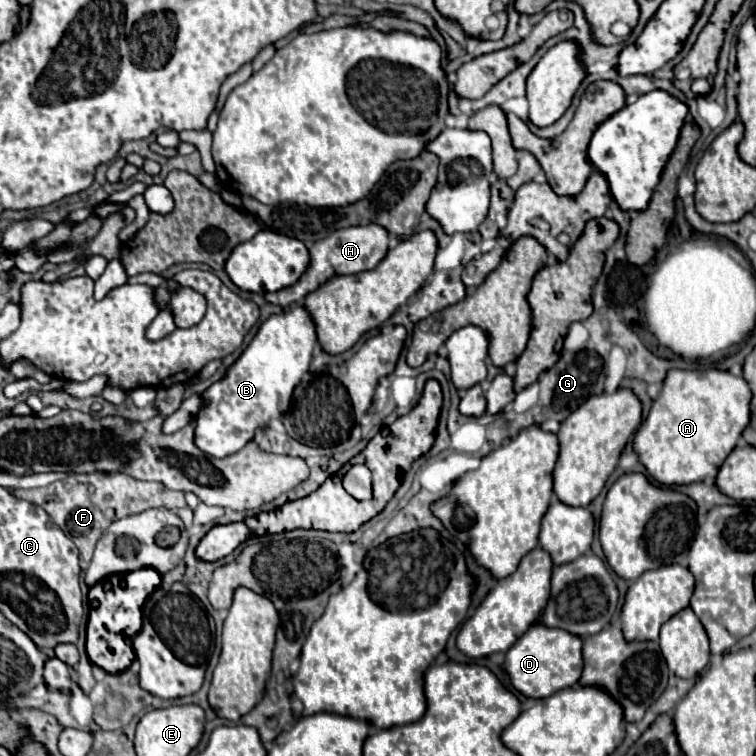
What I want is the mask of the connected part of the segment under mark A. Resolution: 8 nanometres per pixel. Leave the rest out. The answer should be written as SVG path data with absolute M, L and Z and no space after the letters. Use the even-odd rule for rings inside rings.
M672 369L664 379L664 389L660 397L654 401L650 415L638 429L634 437L634 451L640 461L646 465L648 473L666 485L686 485L704 481L706 477L714 477L728 457L728 453L736 447L742 431L750 423L750 401L752 391L744 377L736 377L730 371L722 369L704 369L704 371L684 371Z

